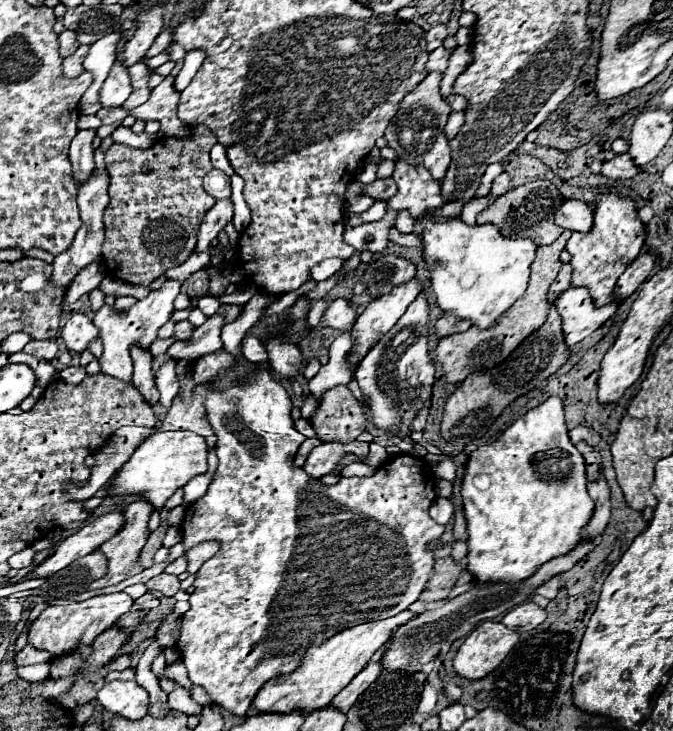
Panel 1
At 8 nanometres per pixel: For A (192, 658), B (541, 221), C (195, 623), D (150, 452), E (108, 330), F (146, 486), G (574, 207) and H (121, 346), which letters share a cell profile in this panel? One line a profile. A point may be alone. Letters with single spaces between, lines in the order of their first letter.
A C
B
D F
E H
G

